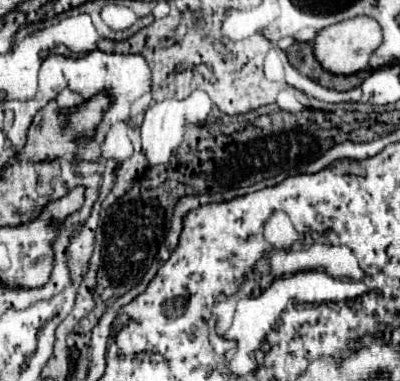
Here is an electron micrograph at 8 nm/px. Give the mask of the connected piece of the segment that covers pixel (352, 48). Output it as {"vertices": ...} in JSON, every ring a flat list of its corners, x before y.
{"vertices":[[355,17,347,21,339,21,335,25,329,25,317,33,315,39,315,59,321,63,323,69,335,75,353,75,357,71,363,71,369,67,371,53,381,45,381,27,371,17]]}

